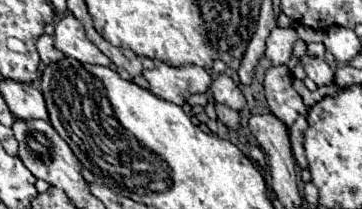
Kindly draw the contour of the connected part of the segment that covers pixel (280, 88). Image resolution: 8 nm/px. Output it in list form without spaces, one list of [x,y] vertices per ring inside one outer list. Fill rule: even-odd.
[[[270,67],[266,71],[266,101],[272,109],[272,113],[290,129],[298,115],[306,111],[300,95],[292,89],[292,77],[288,75],[286,67]]]

